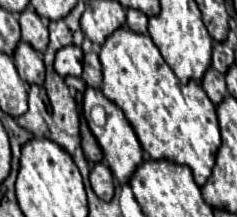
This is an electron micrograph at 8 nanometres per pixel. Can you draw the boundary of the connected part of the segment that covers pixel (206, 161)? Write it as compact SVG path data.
M120 28L102 44L102 92L114 102L134 128L144 152L152 160L184 164L192 170L198 186L204 186L212 174L216 152L220 148L220 128L216 106L196 82L182 86L172 68L164 62L148 34L136 34Z

